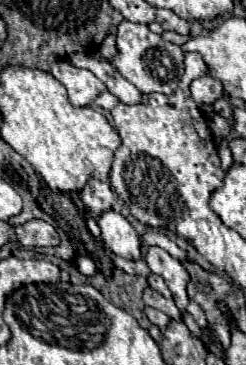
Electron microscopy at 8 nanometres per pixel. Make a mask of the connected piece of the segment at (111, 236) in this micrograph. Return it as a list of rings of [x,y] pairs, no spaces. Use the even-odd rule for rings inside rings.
[[[106,211],[98,217],[98,225],[102,229],[102,241],[112,249],[114,255],[130,261],[142,259],[140,237],[136,229],[116,211]]]

